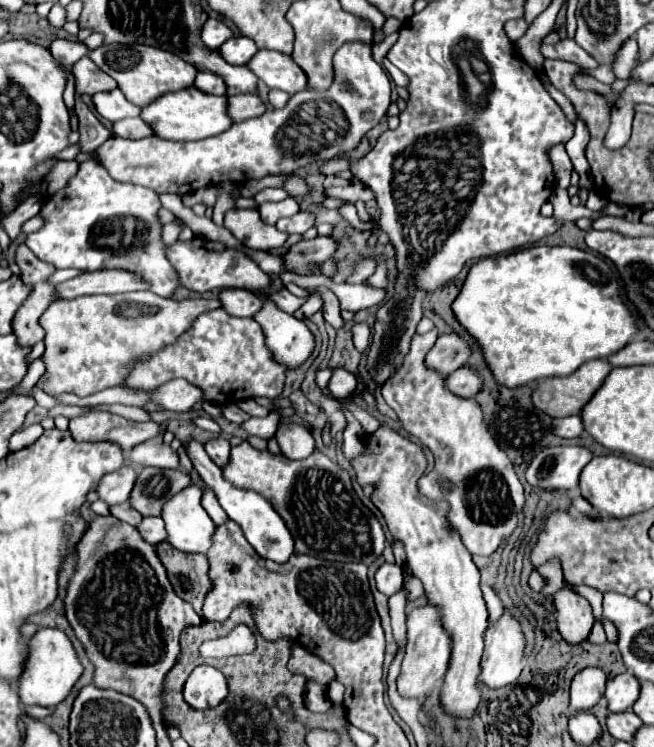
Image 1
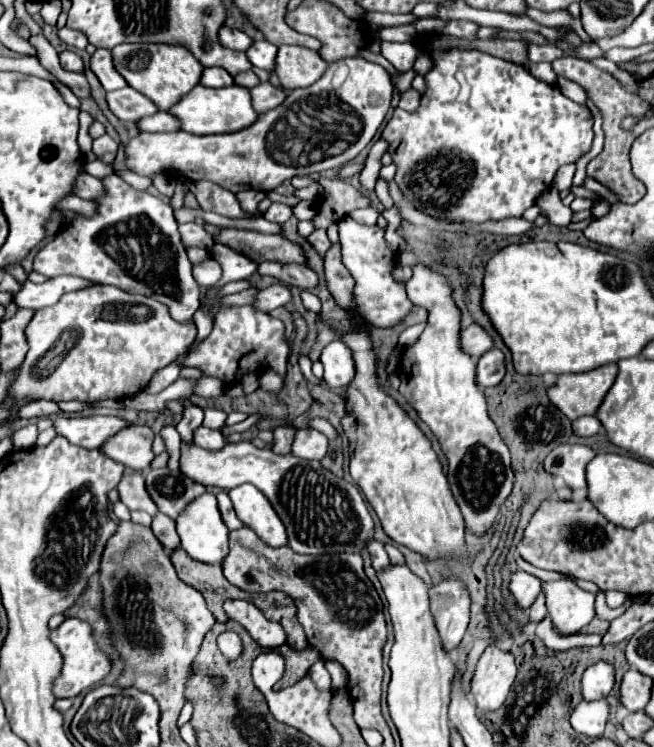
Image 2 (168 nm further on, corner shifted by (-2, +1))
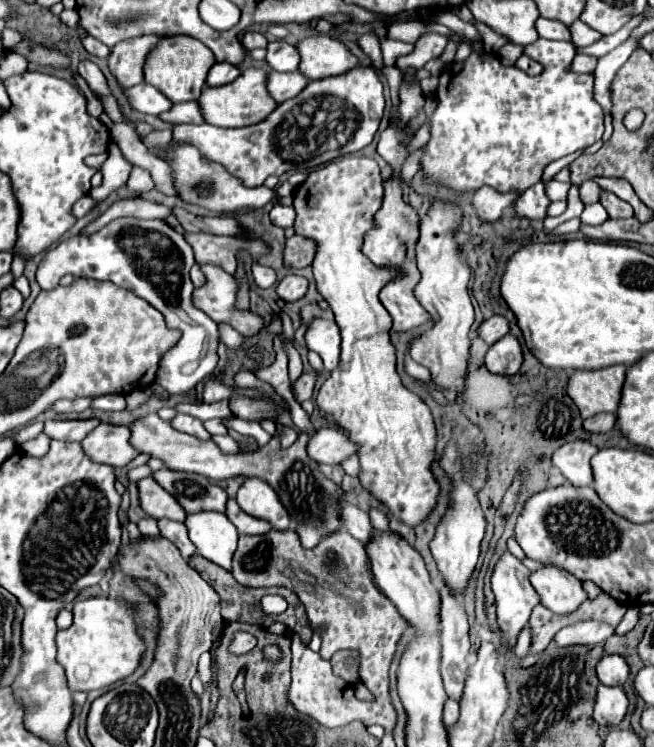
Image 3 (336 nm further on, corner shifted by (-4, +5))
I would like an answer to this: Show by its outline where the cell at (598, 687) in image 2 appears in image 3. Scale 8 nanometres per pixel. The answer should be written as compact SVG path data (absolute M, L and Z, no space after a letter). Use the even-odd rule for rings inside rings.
M617 654L603 656L595 670L597 670L599 682L605 684L605 686L621 686L627 680L627 676L629 676L627 662L621 656L617 656Z

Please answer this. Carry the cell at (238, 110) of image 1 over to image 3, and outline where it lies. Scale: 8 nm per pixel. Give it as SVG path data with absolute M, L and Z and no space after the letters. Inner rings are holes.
M269 72L267 76L267 90L277 104L289 98L295 98L305 86L307 86L307 80L301 78L299 72L289 72L289 74Z

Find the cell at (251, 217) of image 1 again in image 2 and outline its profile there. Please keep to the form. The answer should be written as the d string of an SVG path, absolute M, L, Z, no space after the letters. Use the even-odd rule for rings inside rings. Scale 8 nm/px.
M191 182L191 192L195 194L199 206L209 212L217 212L229 218L243 218L245 212L241 210L233 192L213 184L213 182Z

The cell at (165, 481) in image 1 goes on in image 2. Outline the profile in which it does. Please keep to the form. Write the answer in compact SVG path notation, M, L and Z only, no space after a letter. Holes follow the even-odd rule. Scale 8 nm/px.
M169 468L149 470L145 480L147 480L147 490L155 500L155 504L159 506L159 510L173 520L187 506L187 502L193 502L207 492L203 484Z

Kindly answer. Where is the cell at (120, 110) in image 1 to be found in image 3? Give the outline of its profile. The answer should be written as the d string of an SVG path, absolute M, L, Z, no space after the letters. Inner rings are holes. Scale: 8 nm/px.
M137 84L137 86L123 90L123 92L125 92L131 108L135 108L141 114L157 116L173 106L157 88L149 86L149 84Z

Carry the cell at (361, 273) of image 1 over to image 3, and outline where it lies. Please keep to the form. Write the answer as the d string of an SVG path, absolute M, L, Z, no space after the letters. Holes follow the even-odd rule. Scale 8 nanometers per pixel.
M343 156L335 158L321 168L315 168L309 178L295 190L295 232L313 238L317 242L317 254L313 260L313 274L317 282L319 294L329 302L335 322L341 330L341 364L331 372L327 382L321 386L317 404L321 410L329 412L329 422L335 422L339 428L347 430L351 442L359 446L359 482L365 490L369 490L379 502L387 506L387 510L397 516L399 522L409 528L421 526L429 514L437 508L441 486L431 472L431 464L435 460L435 444L437 430L431 418L427 404L413 392L409 392L397 372L395 372L395 348L389 340L391 316L379 302L379 290L385 286L387 278L391 278L391 270L379 270L371 266L371 262L361 254L363 234L373 226L373 216L383 204L383 180L379 176L379 166L371 158L359 156Z

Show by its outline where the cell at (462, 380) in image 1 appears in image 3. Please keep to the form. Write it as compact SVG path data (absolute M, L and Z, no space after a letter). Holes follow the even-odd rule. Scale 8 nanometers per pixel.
M511 334L503 336L499 342L495 342L487 356L485 356L485 366L489 372L493 374L501 374L501 376L511 376L519 370L523 362L523 354L521 354L521 344L517 338L513 338Z

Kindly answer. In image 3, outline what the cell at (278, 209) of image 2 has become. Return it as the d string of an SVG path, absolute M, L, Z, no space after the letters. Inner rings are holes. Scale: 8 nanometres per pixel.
M275 204L273 210L271 210L271 222L277 224L277 226L281 226L281 228L293 226L293 222L295 222L295 210L293 210L293 206Z

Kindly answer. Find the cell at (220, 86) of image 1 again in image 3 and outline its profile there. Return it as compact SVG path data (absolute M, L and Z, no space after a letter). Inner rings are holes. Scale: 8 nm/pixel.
M215 62L209 70L209 76L207 76L207 86L223 86L223 84L229 84L233 82L237 76L239 76L239 68L237 66L231 66L227 62Z

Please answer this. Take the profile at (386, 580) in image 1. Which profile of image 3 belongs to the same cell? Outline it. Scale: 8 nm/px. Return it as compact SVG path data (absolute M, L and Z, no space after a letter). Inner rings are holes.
M343 500L343 524L347 528L347 532L357 538L361 544L369 544L373 538L373 526L369 522L369 516L359 510L357 506L353 506L351 502Z

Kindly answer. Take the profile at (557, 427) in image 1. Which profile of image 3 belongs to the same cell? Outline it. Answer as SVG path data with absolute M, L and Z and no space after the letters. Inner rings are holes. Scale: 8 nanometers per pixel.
M597 414L593 418L587 418L583 422L583 428L587 432L609 432L615 426L615 414Z

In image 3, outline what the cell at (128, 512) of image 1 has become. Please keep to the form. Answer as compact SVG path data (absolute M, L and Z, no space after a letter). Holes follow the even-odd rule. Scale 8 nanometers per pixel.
M143 518L137 522L139 530L143 536L159 536L159 530L157 530L157 520L155 518Z

